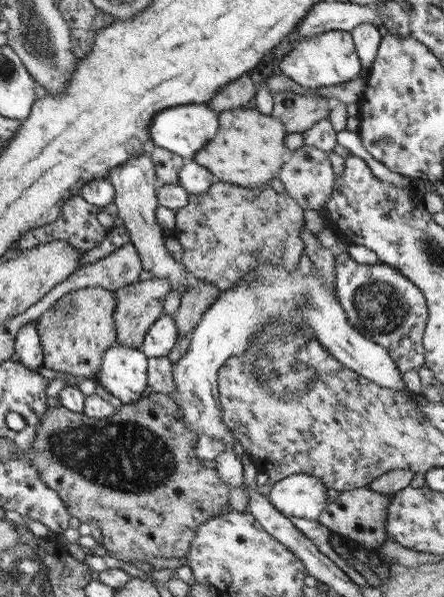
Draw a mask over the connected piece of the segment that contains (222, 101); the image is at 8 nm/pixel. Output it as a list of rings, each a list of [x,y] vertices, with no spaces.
[[[246,74],[239,76],[233,82],[226,84],[218,93],[214,93],[206,102],[217,114],[229,109],[242,108],[255,98],[258,86]]]

